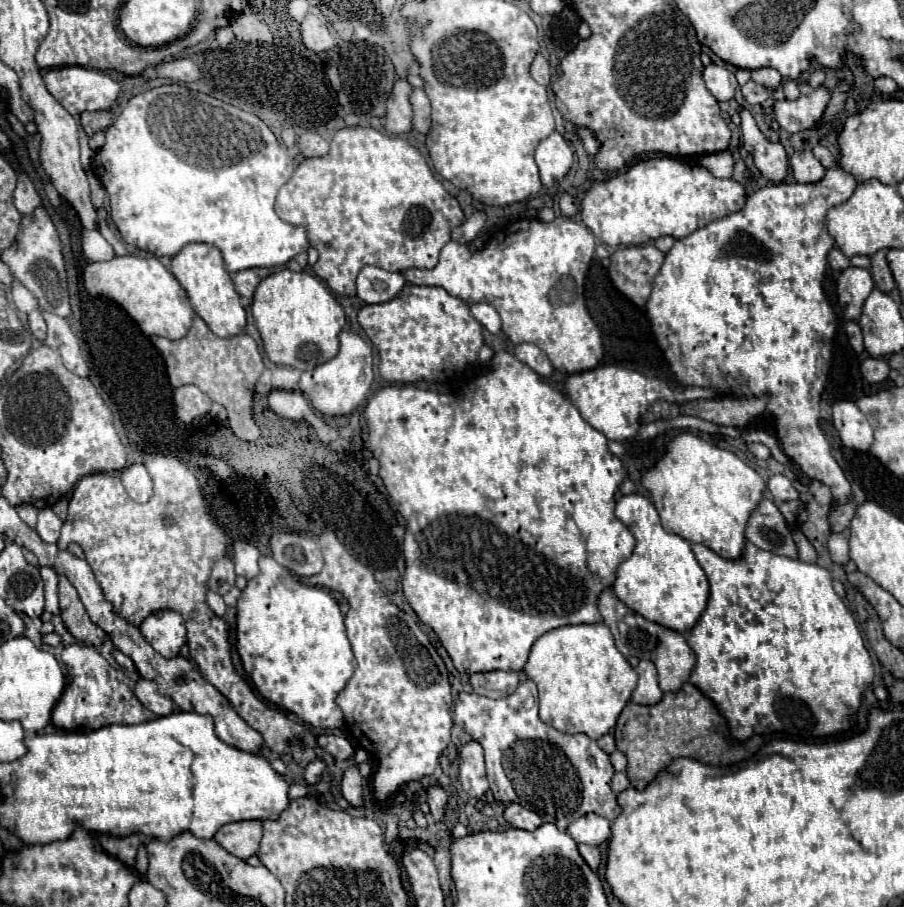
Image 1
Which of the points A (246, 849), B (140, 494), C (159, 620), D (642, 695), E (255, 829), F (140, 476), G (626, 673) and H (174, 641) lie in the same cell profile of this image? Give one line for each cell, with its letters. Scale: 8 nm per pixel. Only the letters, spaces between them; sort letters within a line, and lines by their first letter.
A E
B F
C H
D
G

